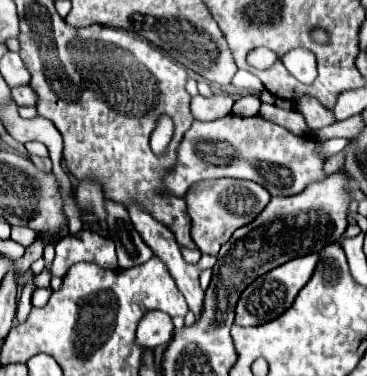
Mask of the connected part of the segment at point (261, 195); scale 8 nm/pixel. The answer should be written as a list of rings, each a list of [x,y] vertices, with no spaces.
[[[221,178],[221,180],[213,180],[211,186],[193,186],[187,194],[185,194],[185,202],[189,204],[189,214],[191,214],[191,236],[193,242],[197,244],[199,250],[203,250],[203,254],[211,254],[217,256],[219,248],[231,238],[231,234],[253,222],[255,216],[269,204],[271,194],[255,184],[255,182],[247,182],[247,180],[233,180],[233,178]]]

